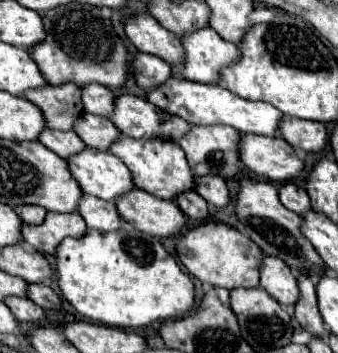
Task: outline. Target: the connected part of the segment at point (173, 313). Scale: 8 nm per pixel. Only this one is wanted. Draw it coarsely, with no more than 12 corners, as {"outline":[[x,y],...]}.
{"outline":[[132,225],[64,239],[64,299],[94,323],[180,319],[196,287]]}

